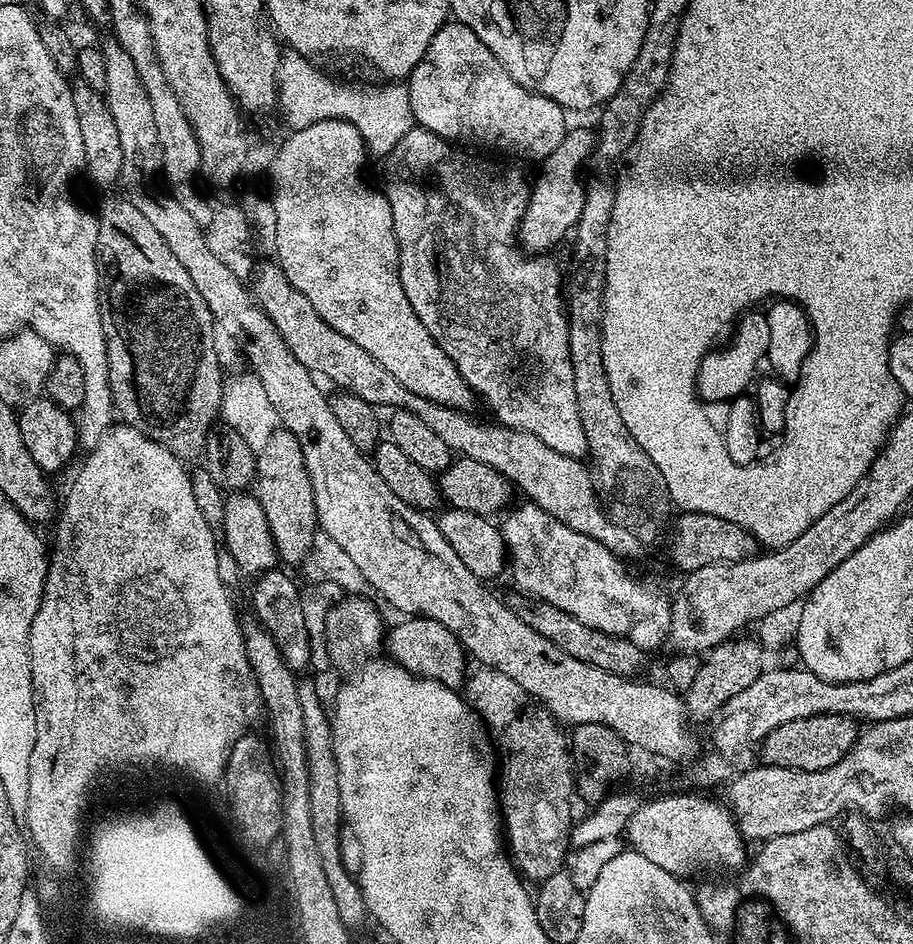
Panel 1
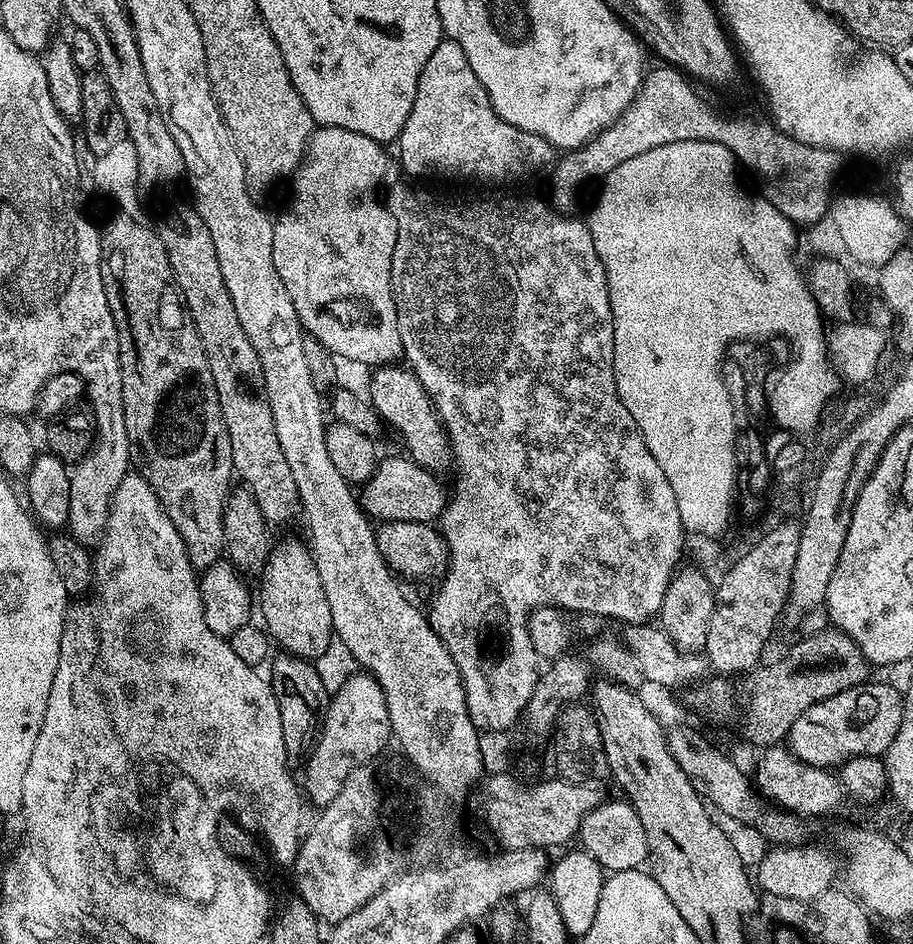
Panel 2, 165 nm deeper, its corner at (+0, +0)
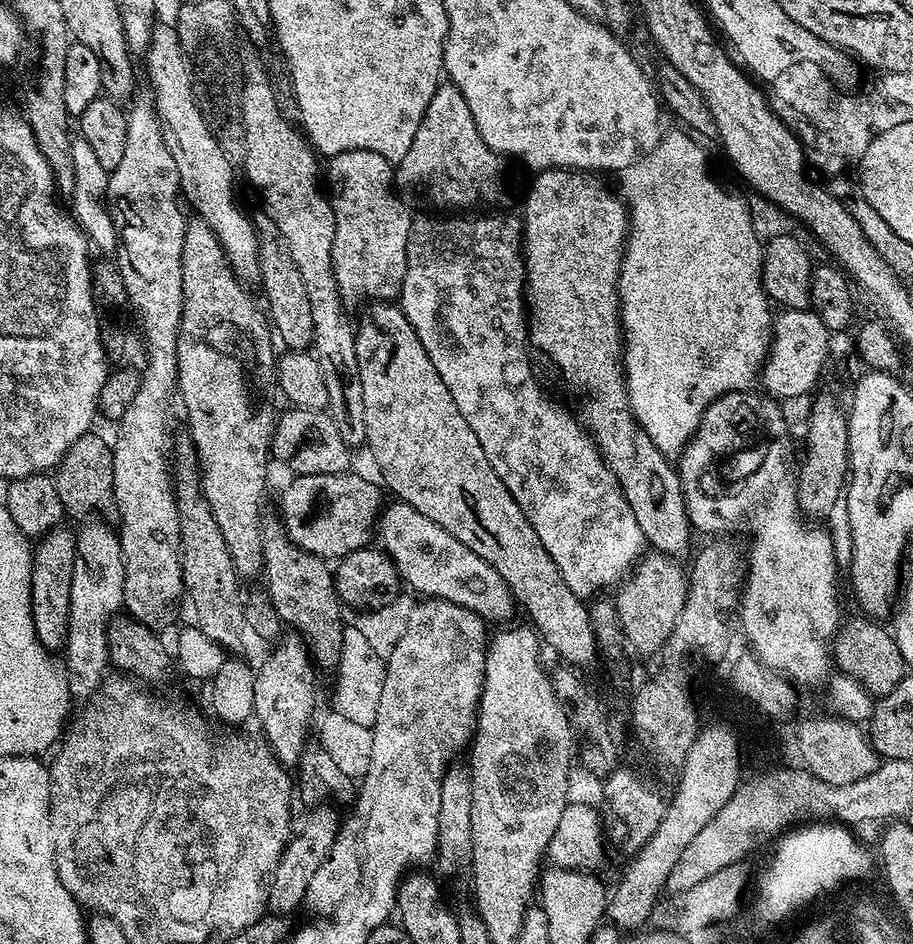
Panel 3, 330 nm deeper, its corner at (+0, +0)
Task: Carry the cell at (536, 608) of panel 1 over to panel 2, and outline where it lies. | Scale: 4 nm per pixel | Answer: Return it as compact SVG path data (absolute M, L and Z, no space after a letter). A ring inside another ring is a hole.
M831 626L798 641L781 660L766 664L747 673L741 679L744 681L740 688L735 688L728 678L705 678L685 691L688 693L682 696L683 703L698 715L709 716L712 720L728 720L740 712L744 732L754 743L776 746L810 706L865 683L870 671L860 647L845 632Z

